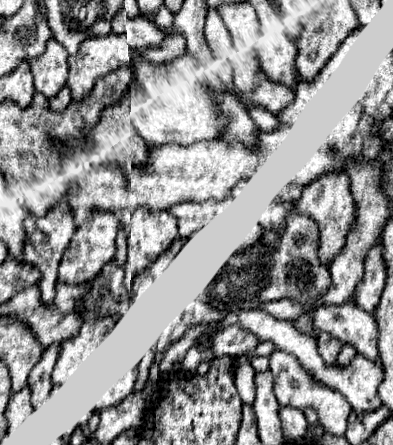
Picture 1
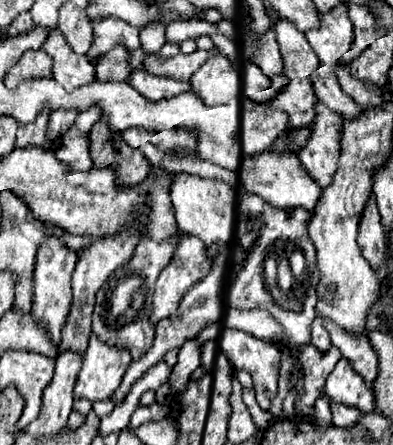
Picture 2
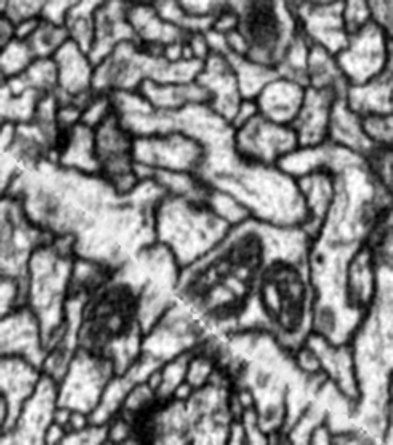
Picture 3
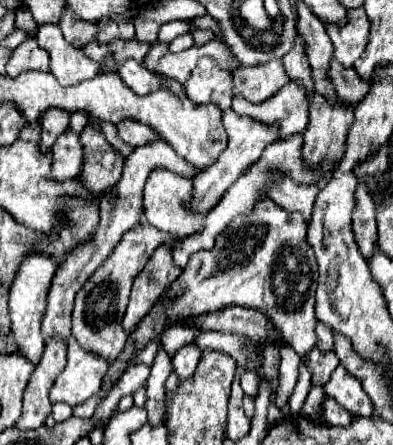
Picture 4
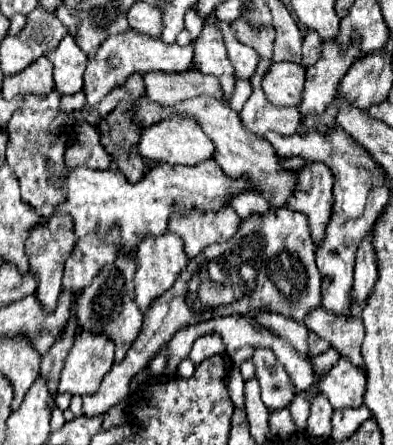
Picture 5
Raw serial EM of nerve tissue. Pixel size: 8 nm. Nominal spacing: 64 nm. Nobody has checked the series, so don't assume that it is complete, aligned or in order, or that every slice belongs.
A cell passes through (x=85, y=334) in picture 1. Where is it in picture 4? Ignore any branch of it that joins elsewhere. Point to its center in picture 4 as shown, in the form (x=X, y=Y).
(x=82, y=380)

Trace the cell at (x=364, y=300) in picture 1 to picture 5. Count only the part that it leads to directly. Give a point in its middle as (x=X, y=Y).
(x=366, y=267)

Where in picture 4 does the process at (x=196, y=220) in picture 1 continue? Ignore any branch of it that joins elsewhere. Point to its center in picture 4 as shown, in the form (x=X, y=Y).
(x=165, y=199)

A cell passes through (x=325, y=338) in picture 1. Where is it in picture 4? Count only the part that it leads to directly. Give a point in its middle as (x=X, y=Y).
(x=325, y=338)

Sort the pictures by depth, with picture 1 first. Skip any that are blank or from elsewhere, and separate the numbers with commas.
1, 5, 3, 2, 4

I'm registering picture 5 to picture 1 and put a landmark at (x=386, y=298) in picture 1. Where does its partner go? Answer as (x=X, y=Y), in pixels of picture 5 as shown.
(x=371, y=300)

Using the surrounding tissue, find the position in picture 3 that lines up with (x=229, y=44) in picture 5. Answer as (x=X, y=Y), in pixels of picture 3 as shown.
(x=234, y=58)

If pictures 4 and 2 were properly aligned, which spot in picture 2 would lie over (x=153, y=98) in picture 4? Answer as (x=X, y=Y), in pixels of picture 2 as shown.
(x=156, y=102)

